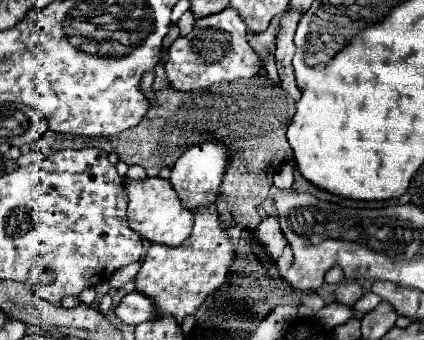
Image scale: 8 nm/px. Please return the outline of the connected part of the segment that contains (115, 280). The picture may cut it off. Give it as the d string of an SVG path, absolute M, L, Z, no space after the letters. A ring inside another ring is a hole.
M135 262L135 264L129 264L129 266L123 266L123 268L119 268L119 270L109 278L109 284L111 284L113 288L121 288L123 284L131 282L137 272L139 272L139 264L137 264L137 262Z

